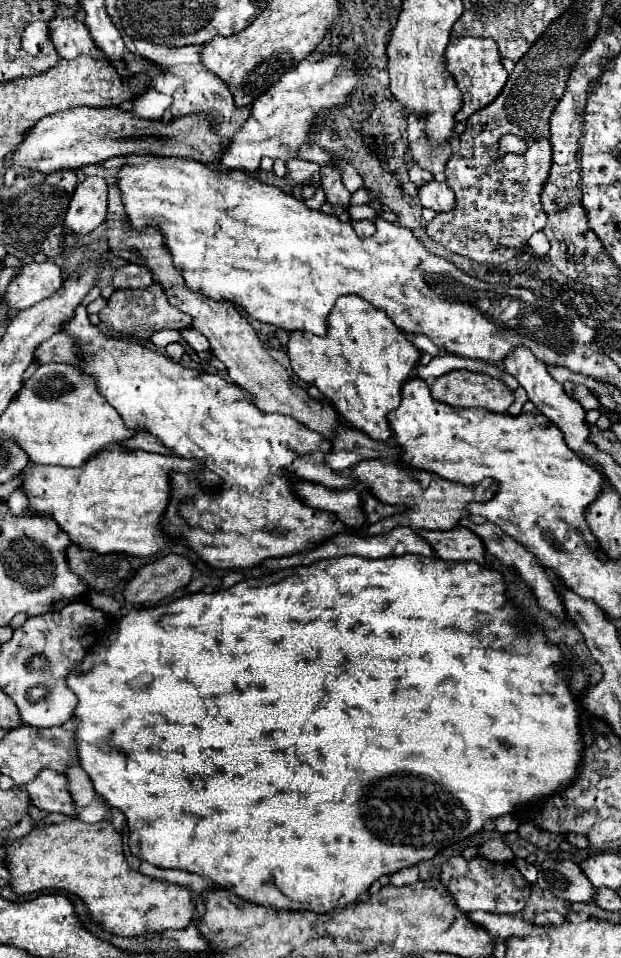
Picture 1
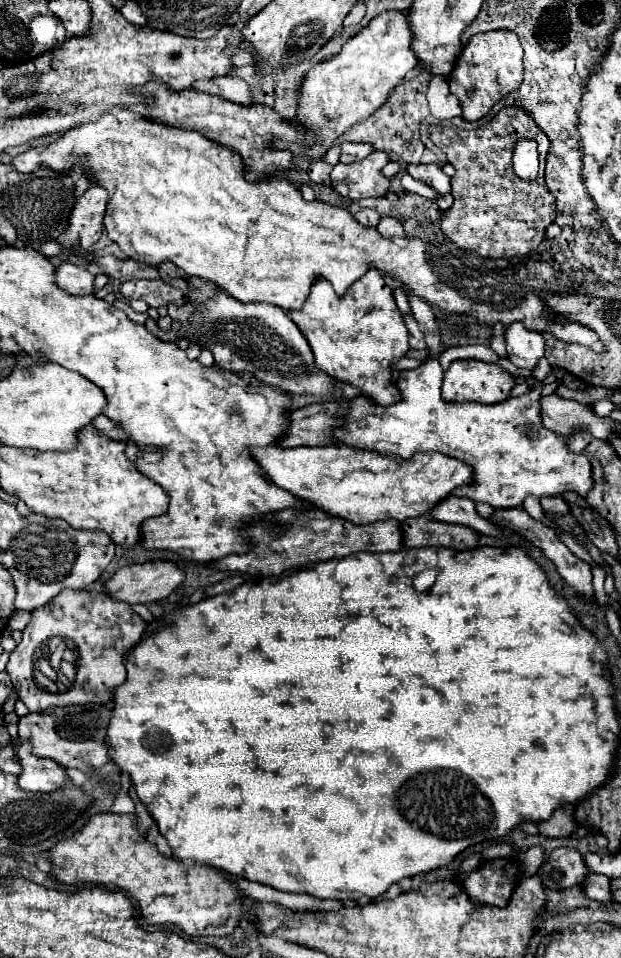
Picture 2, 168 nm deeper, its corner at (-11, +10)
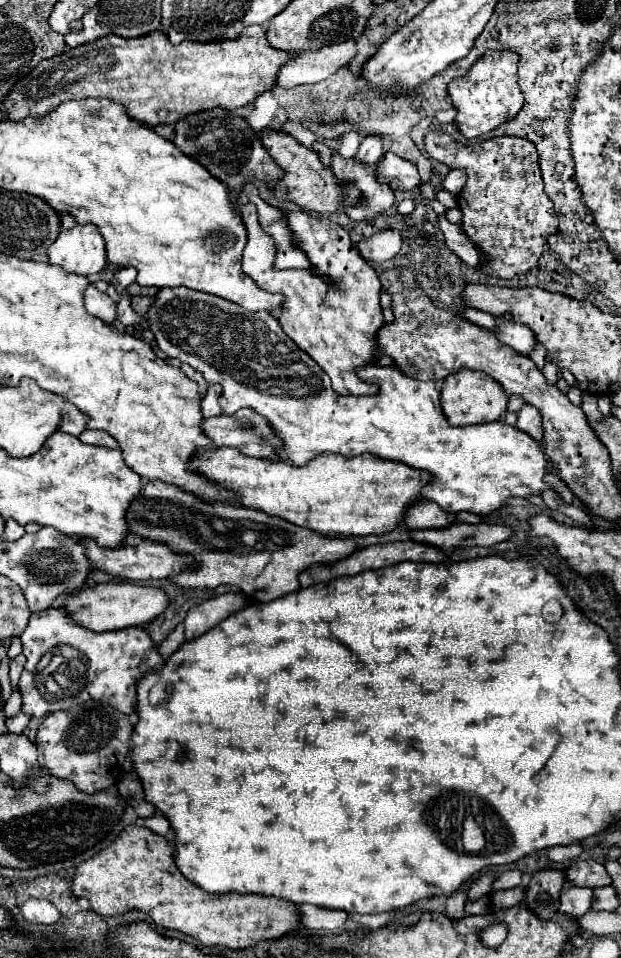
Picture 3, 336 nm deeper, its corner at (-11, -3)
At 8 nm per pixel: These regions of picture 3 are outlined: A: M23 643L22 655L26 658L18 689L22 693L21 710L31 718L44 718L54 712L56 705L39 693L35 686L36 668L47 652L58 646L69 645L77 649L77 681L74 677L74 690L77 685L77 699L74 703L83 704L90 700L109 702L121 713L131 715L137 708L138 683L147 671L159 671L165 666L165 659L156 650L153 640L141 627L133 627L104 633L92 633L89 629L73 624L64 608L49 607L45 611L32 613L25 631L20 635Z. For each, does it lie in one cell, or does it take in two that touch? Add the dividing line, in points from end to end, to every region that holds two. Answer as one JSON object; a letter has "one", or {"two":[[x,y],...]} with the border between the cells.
{"A":"one"}

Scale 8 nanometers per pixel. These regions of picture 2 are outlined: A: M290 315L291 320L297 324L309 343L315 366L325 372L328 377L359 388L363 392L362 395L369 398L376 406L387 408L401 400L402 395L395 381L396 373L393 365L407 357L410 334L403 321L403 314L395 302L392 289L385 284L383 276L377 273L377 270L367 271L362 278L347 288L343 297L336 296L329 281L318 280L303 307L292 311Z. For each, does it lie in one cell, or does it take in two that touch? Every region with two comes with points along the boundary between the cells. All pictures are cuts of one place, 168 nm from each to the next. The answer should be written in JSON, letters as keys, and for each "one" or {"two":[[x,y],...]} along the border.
{"A":"one"}

